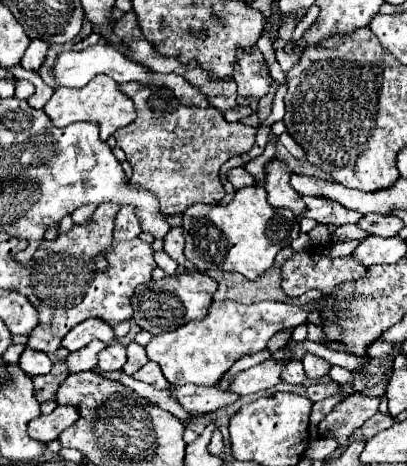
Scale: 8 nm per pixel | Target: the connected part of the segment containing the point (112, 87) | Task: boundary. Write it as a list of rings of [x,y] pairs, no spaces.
[[[106,74],[96,76],[94,80],[90,80],[82,88],[66,88],[66,86],[56,88],[52,98],[44,106],[44,112],[50,116],[52,124],[58,126],[58,128],[64,128],[64,126],[68,126],[72,122],[96,122],[100,126],[100,138],[104,142],[118,128],[130,124],[136,118],[136,110],[134,110],[134,104],[130,102],[130,98],[126,98],[126,94],[122,94],[118,90],[118,84]]]

